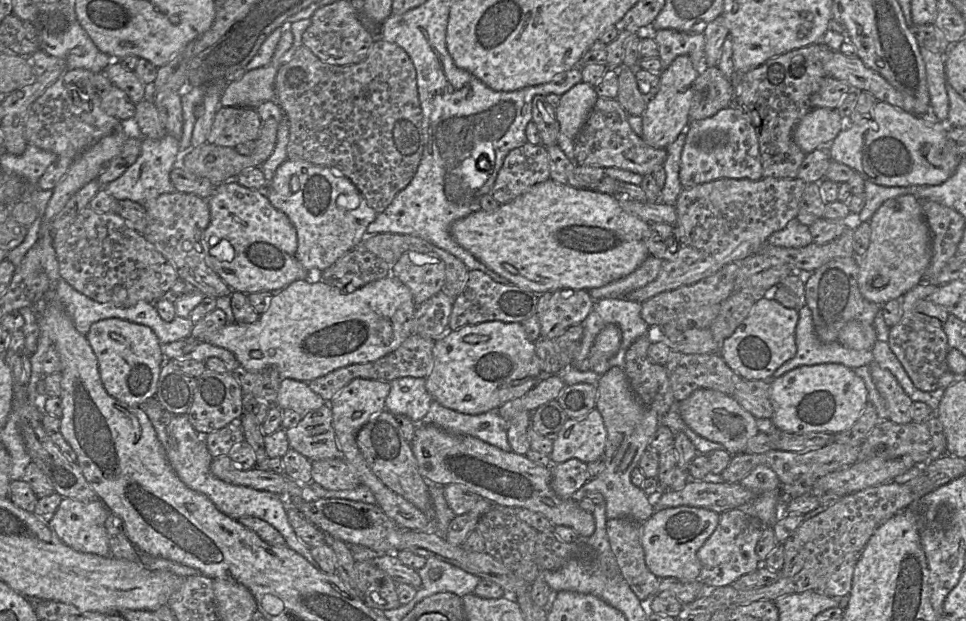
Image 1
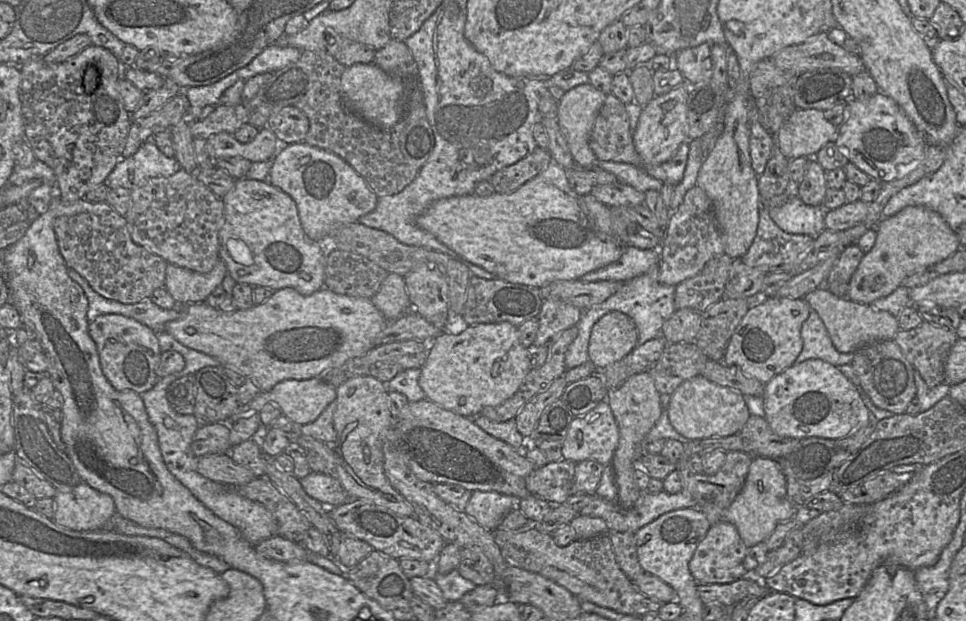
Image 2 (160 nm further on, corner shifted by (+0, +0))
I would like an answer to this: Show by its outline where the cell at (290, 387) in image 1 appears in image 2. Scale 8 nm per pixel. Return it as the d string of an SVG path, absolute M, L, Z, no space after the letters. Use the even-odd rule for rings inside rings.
M321 377L306 380L284 380L271 390L261 392L247 403L251 411L261 412L267 403L276 404L282 414L298 426L315 421L335 401L337 388Z

